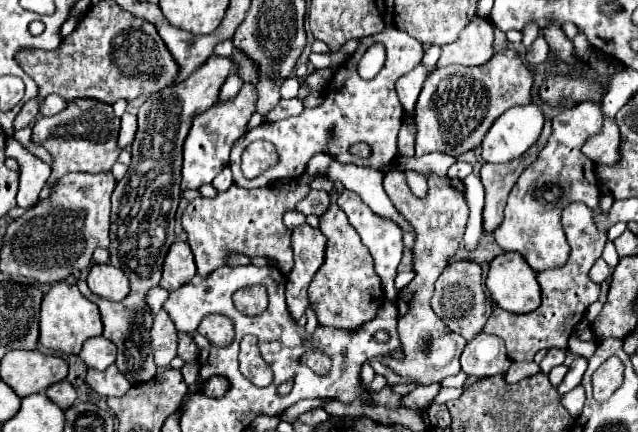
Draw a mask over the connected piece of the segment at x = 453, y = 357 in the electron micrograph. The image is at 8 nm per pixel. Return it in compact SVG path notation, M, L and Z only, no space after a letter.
M388 172L384 176L384 190L394 202L394 206L406 216L406 220L416 230L416 246L412 250L414 254L414 272L416 278L398 294L398 332L404 346L404 358L402 360L385 359L381 363L390 366L396 374L408 376L418 384L432 384L442 382L446 376L460 372L460 354L466 346L466 340L450 330L446 330L446 324L434 314L430 306L430 298L434 294L434 282L442 274L444 266L448 264L448 258L456 252L464 230L468 222L468 204L464 198L464 182L458 178L448 176L428 176L428 196L416 198L410 188L406 186L404 172Z

